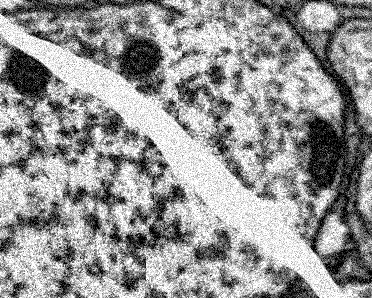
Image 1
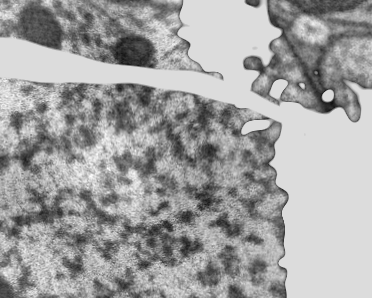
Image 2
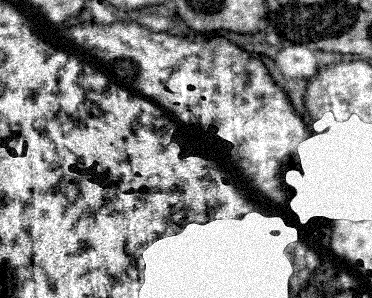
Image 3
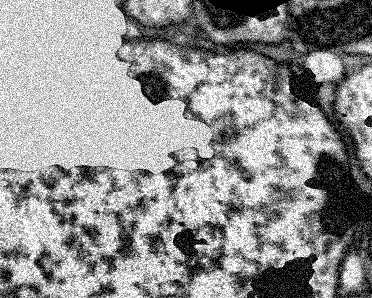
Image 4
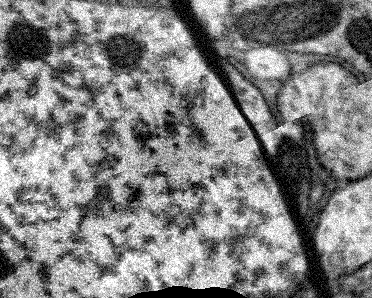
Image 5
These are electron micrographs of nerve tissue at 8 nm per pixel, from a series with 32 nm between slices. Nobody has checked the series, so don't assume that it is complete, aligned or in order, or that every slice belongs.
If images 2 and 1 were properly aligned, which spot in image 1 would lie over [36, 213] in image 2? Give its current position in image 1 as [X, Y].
[31, 221]

